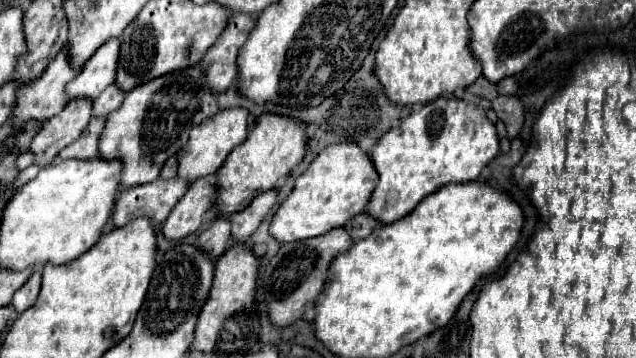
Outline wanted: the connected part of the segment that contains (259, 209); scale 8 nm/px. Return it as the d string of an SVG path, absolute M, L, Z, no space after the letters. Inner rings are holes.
M271 190L271 192L259 194L245 210L235 212L235 214L229 216L229 220L231 220L231 234L233 234L231 242L247 242L249 240L249 236L259 228L263 218L275 206L277 194L279 194L279 190Z

